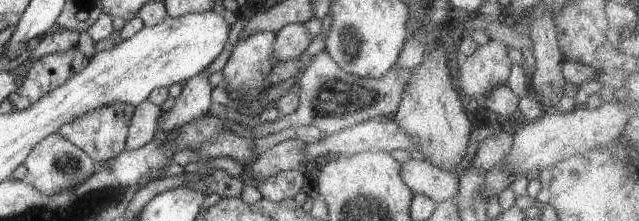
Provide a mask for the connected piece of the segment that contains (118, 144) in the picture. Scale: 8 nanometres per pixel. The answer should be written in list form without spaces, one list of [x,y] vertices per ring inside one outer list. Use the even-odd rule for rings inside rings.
[[[116,103],[90,111],[74,122],[60,127],[56,133],[67,138],[74,146],[81,148],[95,163],[103,163],[118,156],[126,148],[127,130],[135,106]]]

